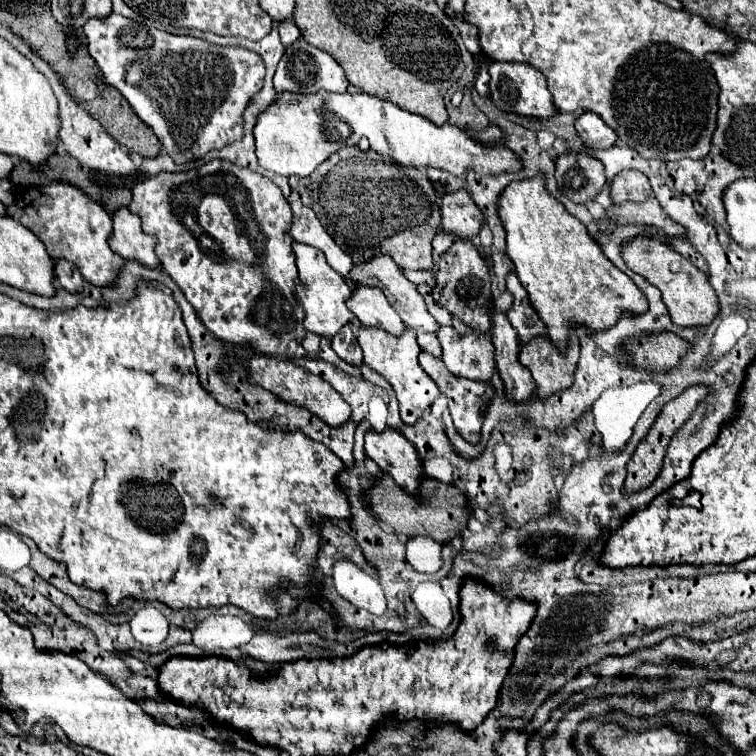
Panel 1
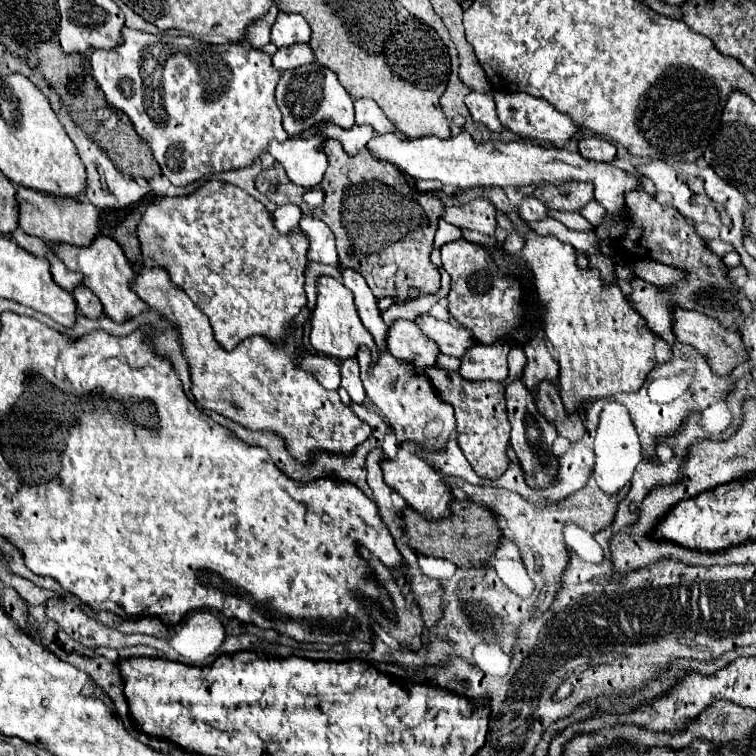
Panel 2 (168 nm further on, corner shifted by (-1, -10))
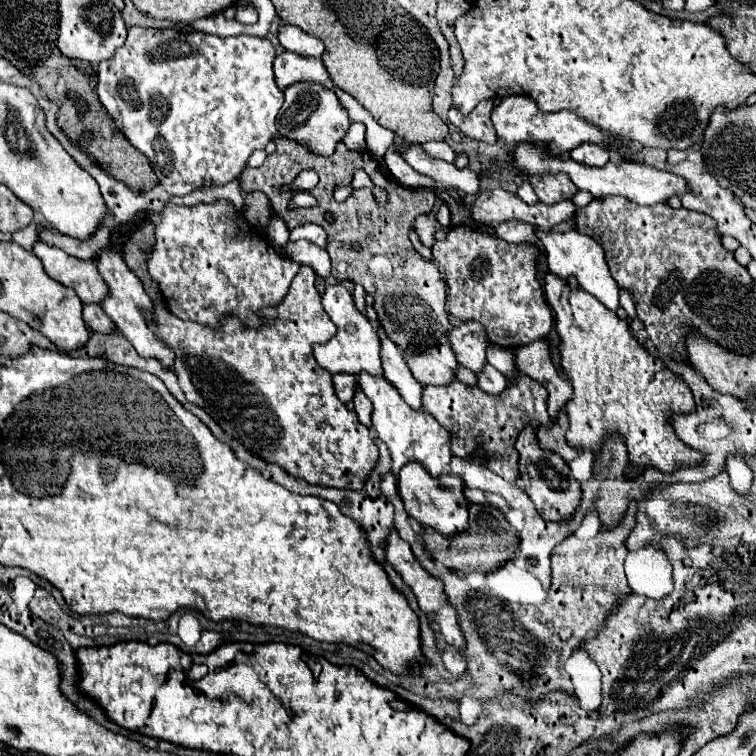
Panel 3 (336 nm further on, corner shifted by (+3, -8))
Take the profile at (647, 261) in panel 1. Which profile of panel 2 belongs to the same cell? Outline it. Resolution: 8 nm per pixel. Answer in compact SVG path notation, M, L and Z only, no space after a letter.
M684 310L676 312L674 336L678 342L694 346L706 358L706 362L710 364L710 368L716 376L728 376L738 364L748 360L748 354L746 354L746 348L742 344L740 334L734 330L728 330L728 328L720 328L720 324L716 324L716 320L700 314L700 312L684 312Z

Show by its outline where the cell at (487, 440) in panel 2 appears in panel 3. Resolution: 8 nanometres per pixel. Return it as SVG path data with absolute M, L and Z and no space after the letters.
M516 360L514 378L508 378L508 390L504 390L504 394L484 394L478 386L466 386L458 380L452 380L448 386L424 386L422 390L424 410L452 432L452 454L476 460L476 450L484 450L484 458L476 462L506 482L514 482L518 476L518 452L514 450L514 442L520 430L528 424L534 428L542 424L552 426L546 412L546 398L548 392L538 382L532 382L526 374L516 370Z

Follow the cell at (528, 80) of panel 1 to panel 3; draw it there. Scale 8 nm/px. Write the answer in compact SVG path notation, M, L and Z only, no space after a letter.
M510 96L504 98L494 110L492 110L492 124L496 128L496 134L500 140L506 142L506 150L512 150L516 142L550 142L550 150L558 154L566 154L572 148L576 148L582 142L594 142L600 146L608 144L608 138L602 136L602 130L594 124L588 124L586 120L578 118L572 112L542 112L536 102L528 96Z

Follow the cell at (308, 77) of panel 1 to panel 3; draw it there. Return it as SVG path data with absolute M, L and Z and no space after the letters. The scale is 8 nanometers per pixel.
M296 82L284 90L286 102L280 108L280 114L276 118L276 128L282 136L294 138L298 142L304 142L312 152L316 154L332 154L336 142L344 138L350 126L350 118L346 108L336 102L334 90L328 90L326 86L316 86L312 82Z

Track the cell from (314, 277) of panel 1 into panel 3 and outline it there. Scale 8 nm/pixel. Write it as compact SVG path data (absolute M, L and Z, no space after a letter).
M334 284L328 286L322 294L322 306L326 310L326 314L330 316L330 320L338 326L338 332L332 340L328 340L326 344L316 344L314 346L314 356L318 360L318 364L322 368L326 368L332 374L338 372L346 372L346 374L360 374L360 372L368 372L372 376L382 376L382 366L380 366L380 342L376 336L376 330L372 328L372 324L368 322L366 316L362 316L352 300L352 294L342 286L342 284Z

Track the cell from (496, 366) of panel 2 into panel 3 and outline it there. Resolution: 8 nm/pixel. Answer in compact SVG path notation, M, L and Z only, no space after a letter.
M492 364L484 366L484 370L476 374L476 378L478 378L478 388L488 394L500 394L506 388L506 376L498 372Z

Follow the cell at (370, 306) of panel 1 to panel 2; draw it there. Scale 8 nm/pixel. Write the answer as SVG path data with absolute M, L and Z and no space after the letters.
M396 320L394 326L390 326L388 350L394 358L412 364L416 372L436 366L436 360L442 354L438 344L410 320Z

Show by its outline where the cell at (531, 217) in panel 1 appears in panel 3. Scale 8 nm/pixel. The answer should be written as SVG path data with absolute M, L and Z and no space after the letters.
M548 270L544 276L544 294L550 308L556 314L556 332L560 338L560 344L558 344L560 366L574 388L574 396L566 404L566 414L570 418L570 430L566 432L568 444L574 448L586 448L598 454L602 448L604 436L608 432L620 432L626 438L628 458L632 464L628 476L636 476L644 468L674 472L680 464L698 464L702 456L690 450L686 444L682 444L670 426L670 416L674 412L694 410L694 398L686 382L674 372L670 372L660 358L654 358L644 348L644 344L640 344L638 338L634 338L630 324L626 320L620 320L616 312L608 310L600 300L592 298L592 294L588 294L586 290L580 290L580 286L572 288L566 280L556 278L556 274Z

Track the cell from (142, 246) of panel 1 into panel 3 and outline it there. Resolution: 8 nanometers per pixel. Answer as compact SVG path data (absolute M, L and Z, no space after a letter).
M300 266L284 302L280 306L260 310L260 314L268 318L260 330L244 328L236 318L228 318L220 330L210 330L197 322L176 318L164 304L154 304L150 312L150 326L156 330L156 338L160 338L160 342L176 354L174 374L186 394L186 400L204 408L226 434L240 440L266 462L274 462L288 474L310 484L358 490L378 460L378 448L370 438L370 430L360 424L356 414L336 398L332 374L328 374L328 370L324 370L312 354L312 344L328 342L336 334L336 326L324 312L314 282L314 270L310 266Z

